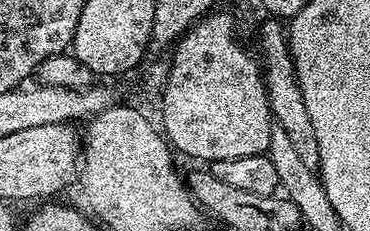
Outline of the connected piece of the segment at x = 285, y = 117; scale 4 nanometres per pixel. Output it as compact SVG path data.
M267 19L267 22L260 27L259 49L263 52L263 57L261 56L263 82L267 88L267 98L274 124L280 125L285 130L285 135L289 135L289 140L292 141L297 155L301 155L301 163L305 163L305 167L315 169L319 164L319 144L317 143L317 135L313 131L313 119L309 119L309 111L305 108L305 95L301 95L301 87L297 83L295 60L291 58L291 48L287 46L287 31L282 20Z

